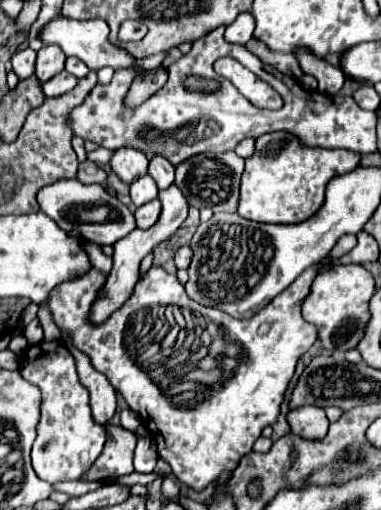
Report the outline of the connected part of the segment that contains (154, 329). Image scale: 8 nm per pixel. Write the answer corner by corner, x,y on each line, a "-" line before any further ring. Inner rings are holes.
355,234
339,238
327,258
309,266
287,290
249,320
237,320
217,308
189,300
177,276
167,274
161,266
151,266
137,280
129,300
101,324
89,320
91,306
101,298
101,288
107,282
107,274
97,268
55,286
47,306
57,326
71,336
73,344
91,358
95,370
105,374
115,390
123,394
129,408
139,414
143,426
157,442
159,456
173,468
179,482
193,490
203,490
209,482
215,482
225,468
235,468
239,460
251,452
261,430
277,420
295,366
301,354
317,340
315,326
301,318
301,304
309,296
311,284
321,268
351,252
356,244
-
169,306
187,308
221,326
225,336
243,348
243,358
237,368
229,368
227,372
227,368
215,364
211,372
205,372
201,366
195,366
191,372
191,366
183,368
185,362
175,364
175,348
171,342
165,342
169,330
165,312

